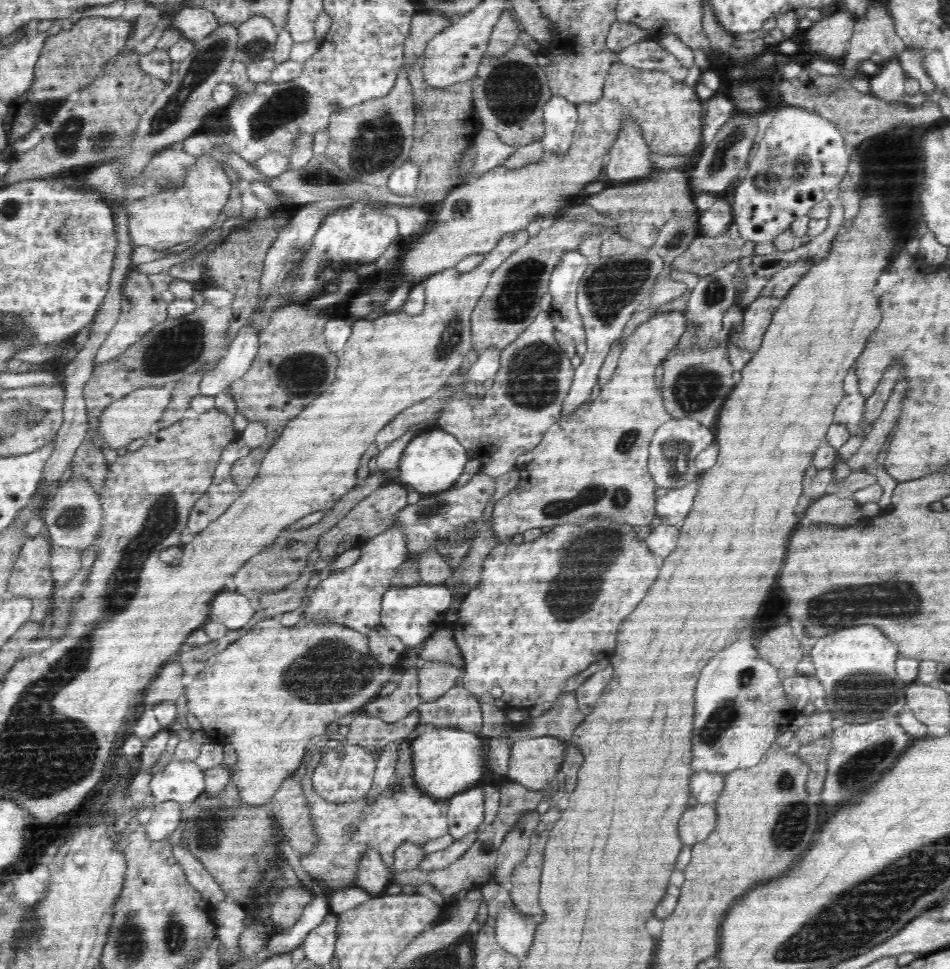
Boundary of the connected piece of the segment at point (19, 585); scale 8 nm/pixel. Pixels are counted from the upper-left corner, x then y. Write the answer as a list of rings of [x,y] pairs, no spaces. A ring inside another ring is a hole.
[[[40,535],[27,538],[22,544],[18,560],[8,582],[8,592],[12,596],[32,596],[34,600],[48,598],[54,588],[50,576],[51,548]]]

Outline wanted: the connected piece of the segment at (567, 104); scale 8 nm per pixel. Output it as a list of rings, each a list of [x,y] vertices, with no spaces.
[[[552,95],[544,105],[543,122],[545,134],[541,141],[544,150],[564,154],[570,148],[578,124],[576,104],[562,96]]]

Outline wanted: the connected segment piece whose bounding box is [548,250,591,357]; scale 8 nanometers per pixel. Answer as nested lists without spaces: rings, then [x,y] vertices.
[[[578,251],[566,252],[552,270],[548,288],[552,295],[549,314],[554,328],[572,338],[580,357],[586,355],[587,346],[585,326],[577,307],[577,289],[590,260]]]

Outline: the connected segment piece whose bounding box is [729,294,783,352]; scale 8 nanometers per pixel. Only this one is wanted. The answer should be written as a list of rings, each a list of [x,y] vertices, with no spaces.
[[[760,295],[743,310],[743,320],[729,336],[729,342],[736,347],[752,352],[761,345],[766,329],[782,298]]]

